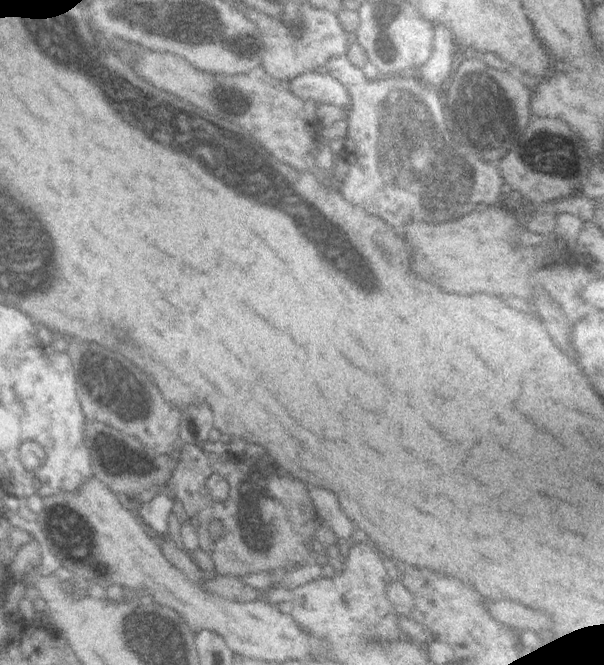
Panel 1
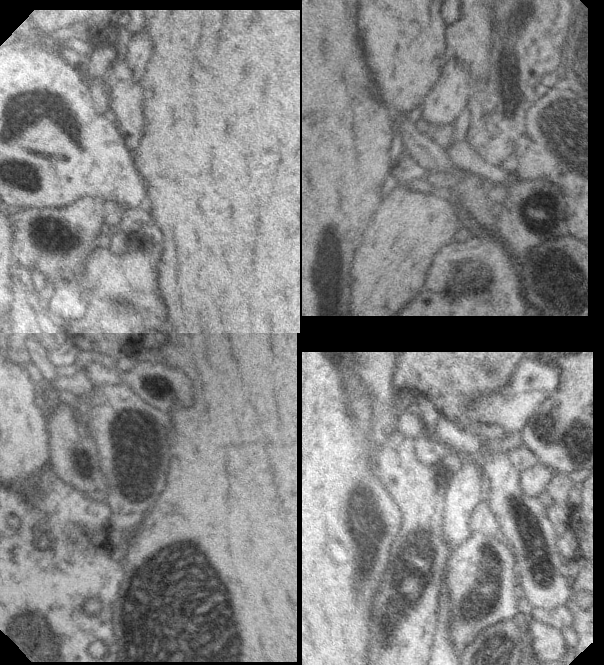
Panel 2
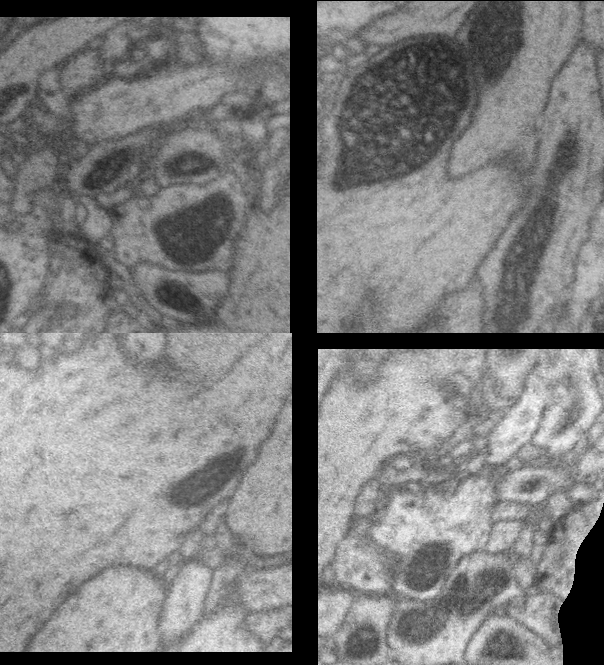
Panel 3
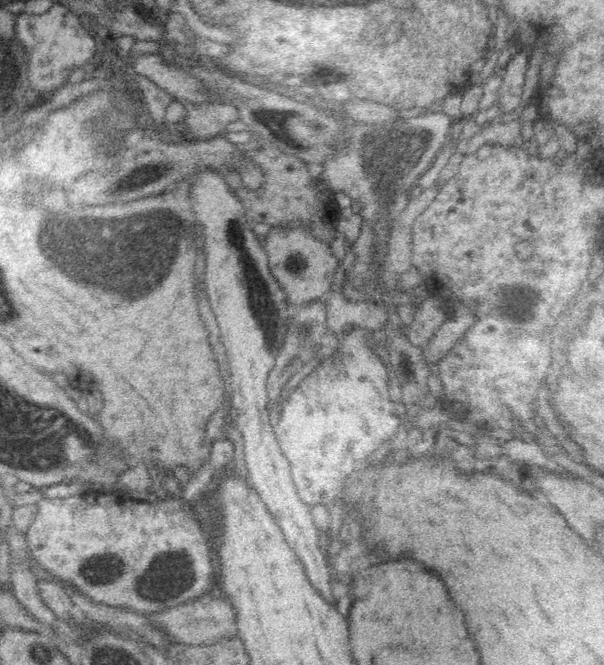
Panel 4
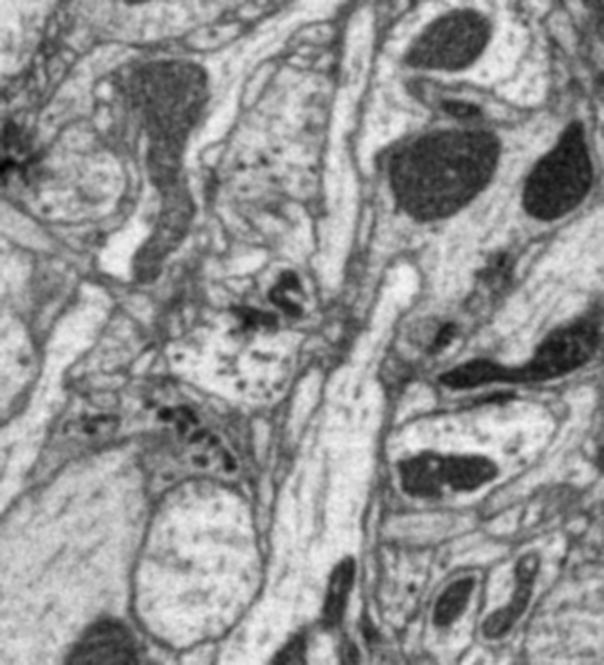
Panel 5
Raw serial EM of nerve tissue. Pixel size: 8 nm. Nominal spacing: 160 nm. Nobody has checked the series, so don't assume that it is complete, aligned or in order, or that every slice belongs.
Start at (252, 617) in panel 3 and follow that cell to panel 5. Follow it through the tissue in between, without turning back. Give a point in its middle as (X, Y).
(403, 575)

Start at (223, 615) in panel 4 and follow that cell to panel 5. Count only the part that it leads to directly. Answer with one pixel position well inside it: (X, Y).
(411, 529)

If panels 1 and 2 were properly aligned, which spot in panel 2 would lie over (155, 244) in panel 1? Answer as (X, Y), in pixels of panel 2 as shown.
(260, 497)

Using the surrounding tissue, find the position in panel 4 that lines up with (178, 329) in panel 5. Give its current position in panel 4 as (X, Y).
(388, 393)

